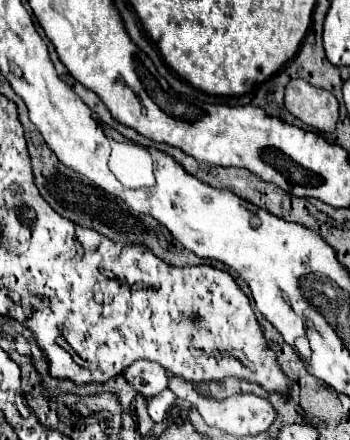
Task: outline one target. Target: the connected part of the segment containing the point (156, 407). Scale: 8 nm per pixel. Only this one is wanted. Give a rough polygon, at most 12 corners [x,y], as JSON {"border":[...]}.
{"border":[[172,392],[148,398],[148,414],[154,422],[164,422],[172,406]]}

